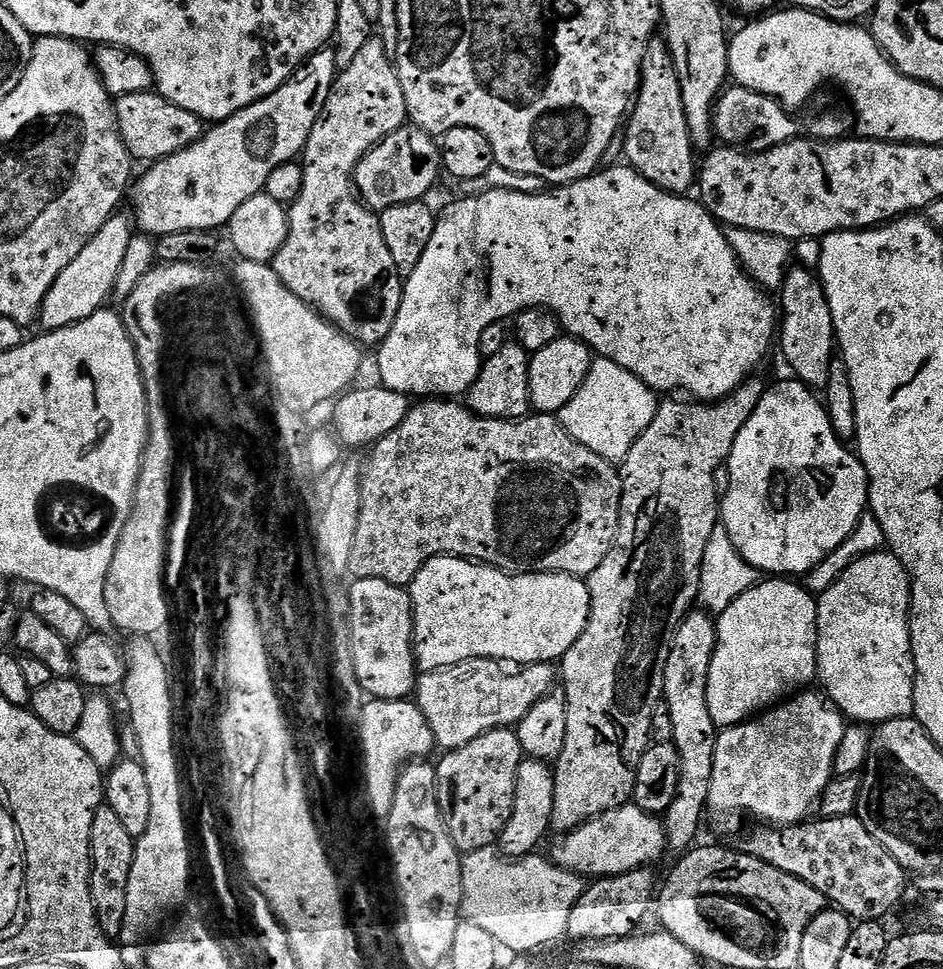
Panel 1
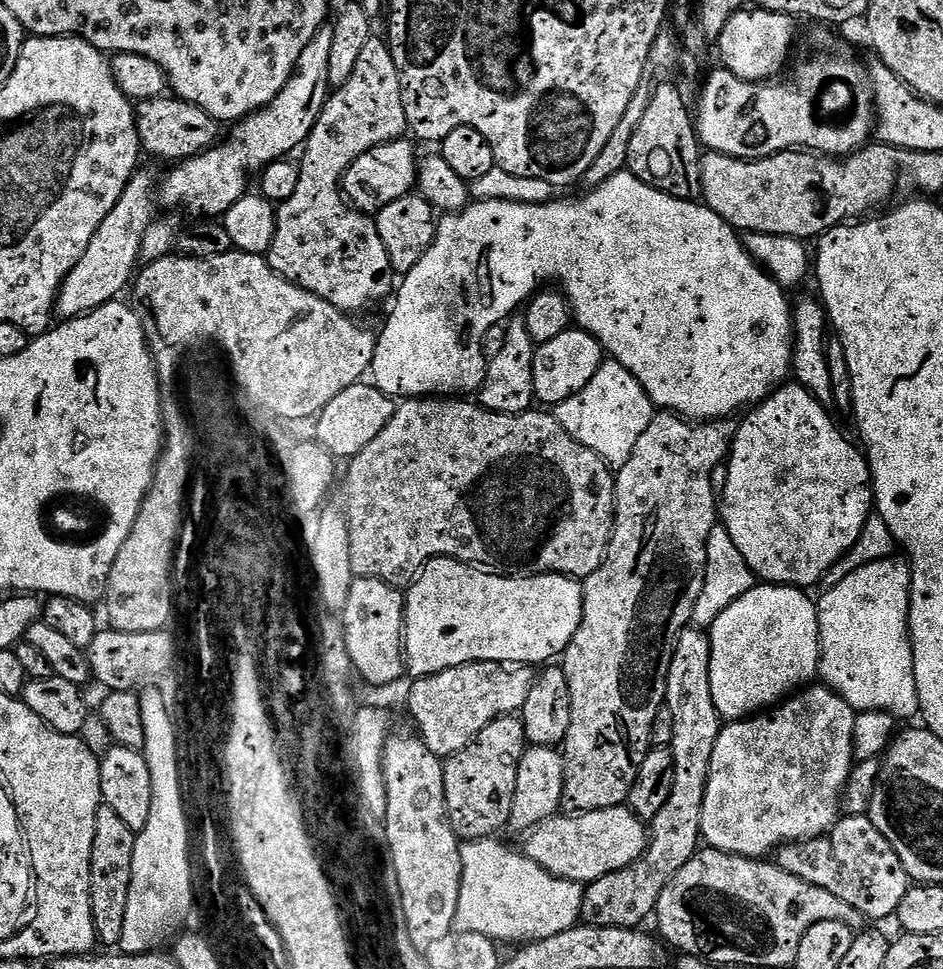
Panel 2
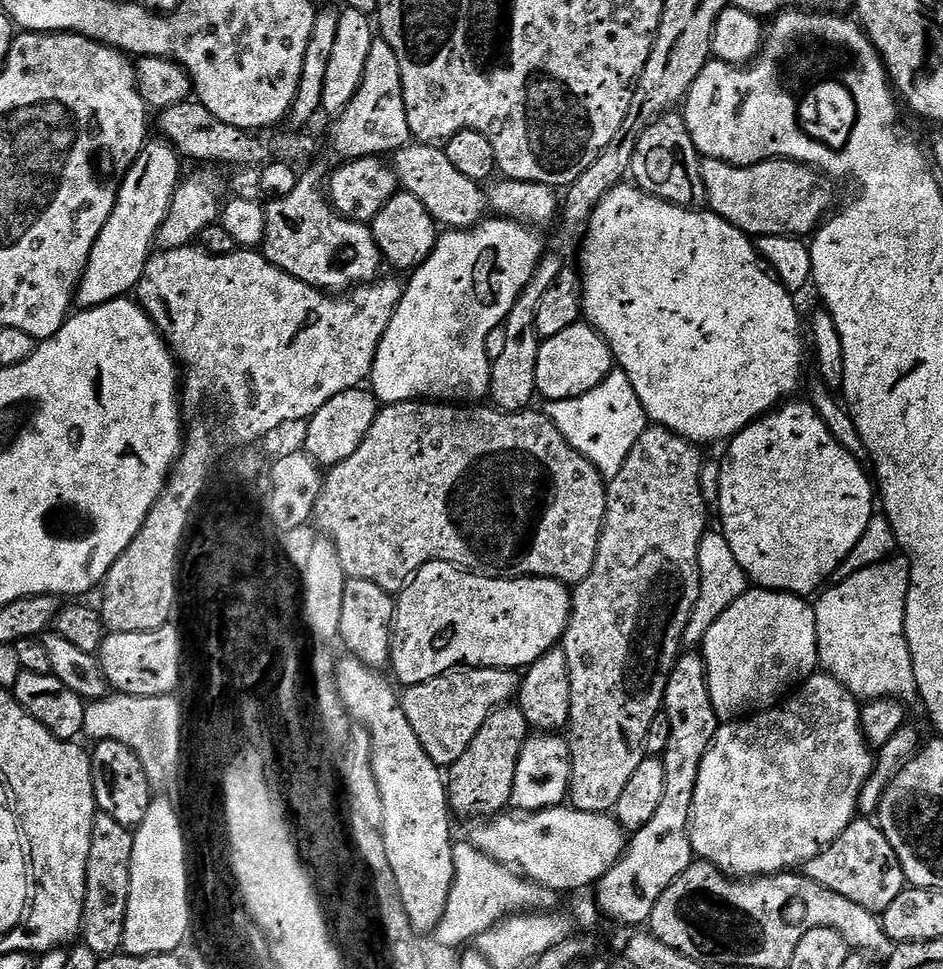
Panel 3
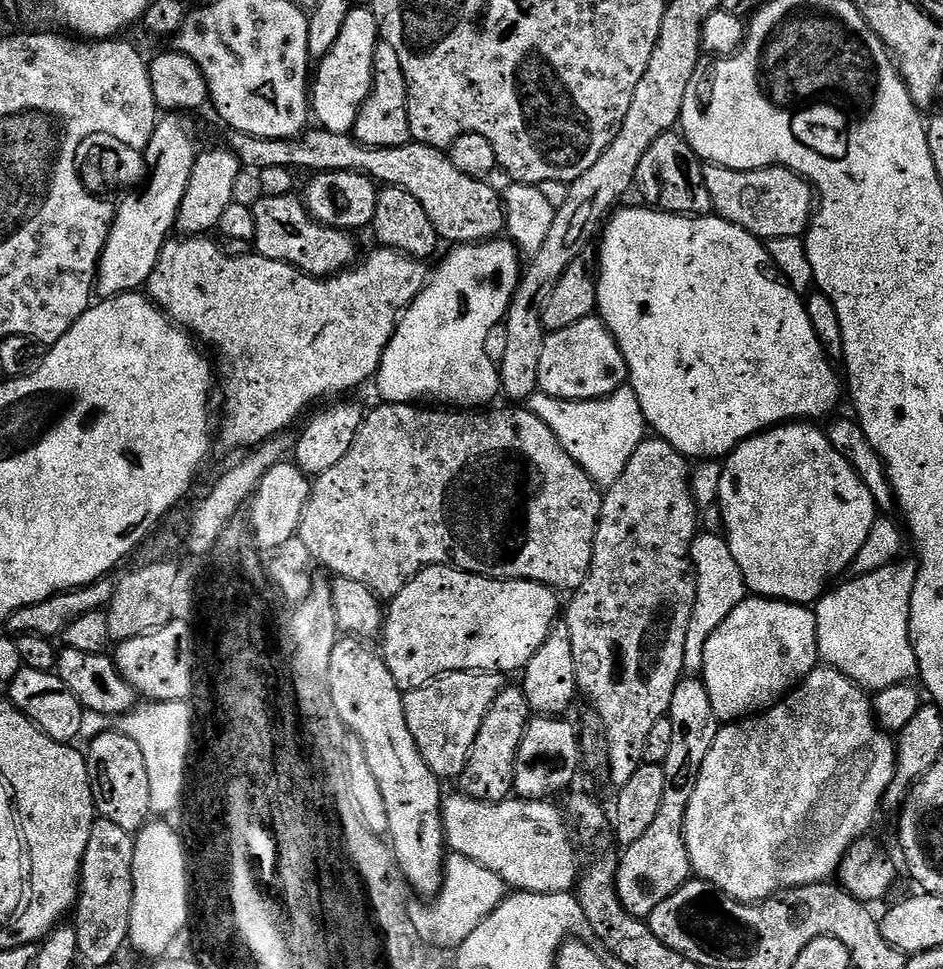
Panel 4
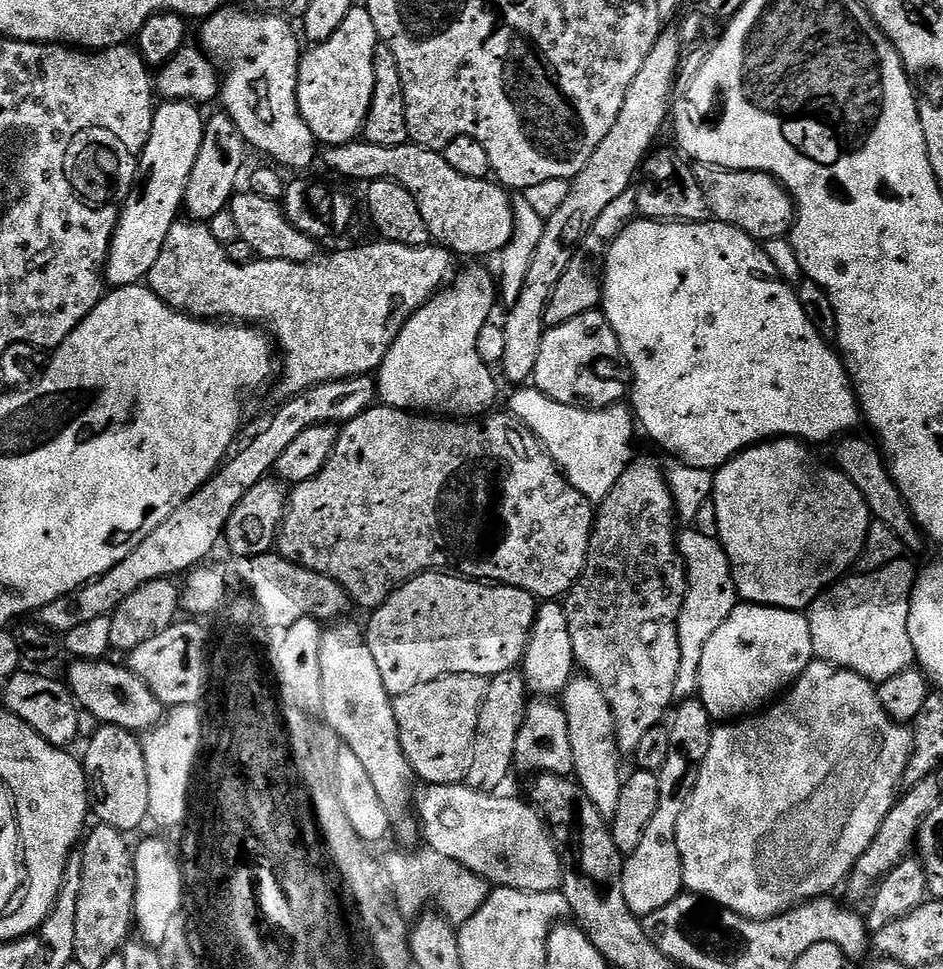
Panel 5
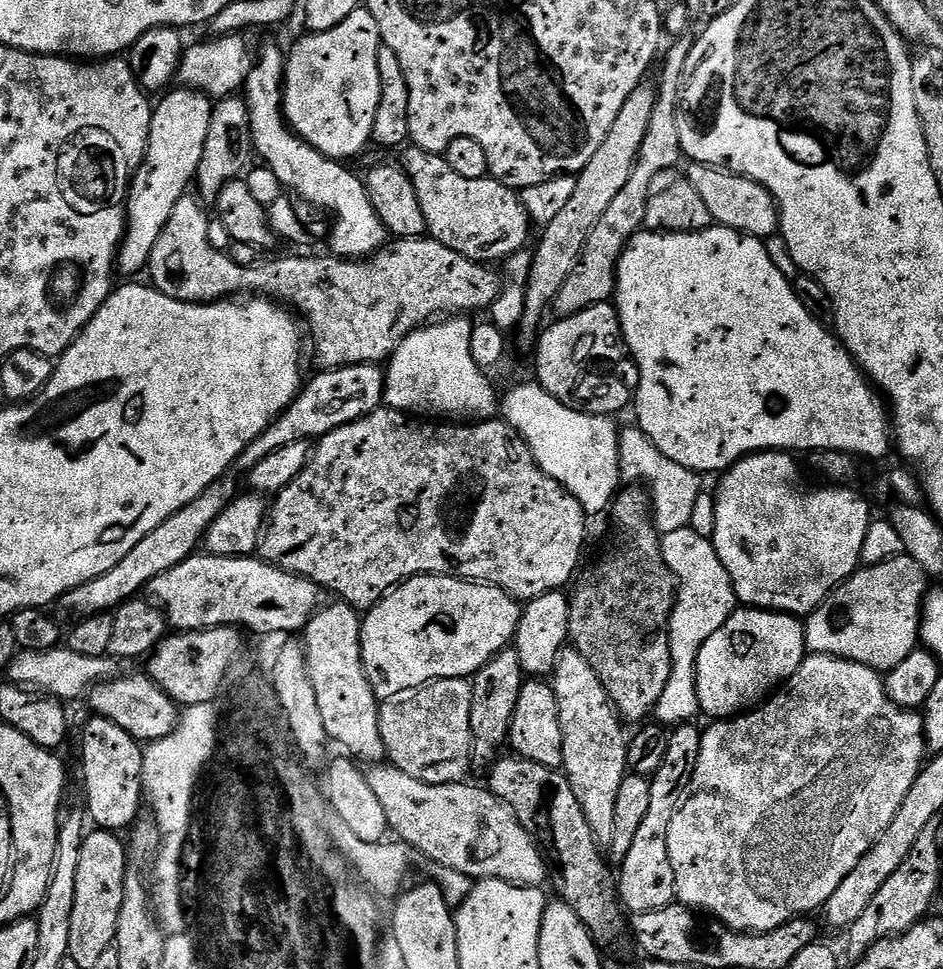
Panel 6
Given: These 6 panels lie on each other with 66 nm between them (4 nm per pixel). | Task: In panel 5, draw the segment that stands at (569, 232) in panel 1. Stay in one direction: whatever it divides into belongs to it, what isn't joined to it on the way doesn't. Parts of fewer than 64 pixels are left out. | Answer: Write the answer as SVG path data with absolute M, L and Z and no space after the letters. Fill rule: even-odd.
M709 218L699 224L633 219L632 223L626 224L616 235L616 239L608 245L606 259L602 264L602 279L604 281L602 311L618 338L621 357L625 361L628 359L628 368L632 371L630 407L635 419L642 432L645 432L662 451L676 456L672 458L679 463L715 470L754 444L762 444L777 438L791 438L815 445L814 443L820 444L823 440L835 441L851 433L848 431L856 423L858 425L861 423L860 405L856 401L852 380L844 368L839 351L829 341L824 340L818 334L818 330L814 330L810 318L806 318L806 310L802 310L797 289L780 275L774 262L770 262L770 258L764 252L764 244L752 236L747 236L742 230L723 224L721 220L715 218ZM468 268L459 273L447 286L440 289L435 296L431 296L421 308L412 316L407 317L402 327L396 333L394 346L388 348L386 358L378 369L378 396L387 407L402 408L417 414L439 414L444 418L480 418L485 414L491 413L497 407L496 404L496 380L492 377L493 369L478 358L478 334L482 334L482 326L486 326L493 319L492 307L498 304L498 280L484 268Z

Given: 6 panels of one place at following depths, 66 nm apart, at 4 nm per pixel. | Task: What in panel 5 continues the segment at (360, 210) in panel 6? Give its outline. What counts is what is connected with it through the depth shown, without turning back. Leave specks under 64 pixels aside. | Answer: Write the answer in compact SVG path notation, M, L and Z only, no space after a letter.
M229 6L219 8L212 16L207 17L199 25L199 47L203 49L209 60L215 62L222 72L222 83L218 97L223 111L227 112L242 138L247 140L253 149L265 152L277 160L277 165L285 164L288 168L308 168L318 160L318 141L313 136L310 126L300 113L298 106L298 70L300 69L300 57L302 55L301 37L294 29L293 21L282 16L265 16L263 14L251 14L247 16L240 8Z

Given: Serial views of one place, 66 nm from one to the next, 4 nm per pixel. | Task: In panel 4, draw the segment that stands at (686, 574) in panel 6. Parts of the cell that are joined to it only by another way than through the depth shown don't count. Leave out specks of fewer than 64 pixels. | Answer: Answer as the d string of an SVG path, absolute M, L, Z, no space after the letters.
M700 532L693 538L692 569L696 572L696 601L686 630L684 666L689 673L696 674L704 667L704 644L712 637L714 630L718 630L718 626L722 626L728 615L746 599L746 589L742 570L738 570L738 562L734 562L734 554L730 554L730 546L723 535Z

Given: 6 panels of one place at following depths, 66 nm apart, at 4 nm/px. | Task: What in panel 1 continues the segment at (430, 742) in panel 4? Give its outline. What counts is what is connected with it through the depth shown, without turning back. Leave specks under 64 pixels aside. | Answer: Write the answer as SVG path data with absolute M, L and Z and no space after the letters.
M467 660L423 673L414 689L414 703L426 714L441 749L461 748L495 728L512 728L526 718L530 706L553 691L558 672L552 664L525 664L507 672L498 660Z

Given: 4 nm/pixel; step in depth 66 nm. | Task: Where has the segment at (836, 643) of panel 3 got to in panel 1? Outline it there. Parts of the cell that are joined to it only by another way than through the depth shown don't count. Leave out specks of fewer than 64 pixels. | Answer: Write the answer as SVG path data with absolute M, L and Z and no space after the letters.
M881 550L863 556L850 565L825 592L819 593L816 601L816 670L823 691L849 721L870 726L879 726L887 720L903 720L914 713L914 686L916 685L916 657L912 654L912 577L908 575L904 564L891 551Z

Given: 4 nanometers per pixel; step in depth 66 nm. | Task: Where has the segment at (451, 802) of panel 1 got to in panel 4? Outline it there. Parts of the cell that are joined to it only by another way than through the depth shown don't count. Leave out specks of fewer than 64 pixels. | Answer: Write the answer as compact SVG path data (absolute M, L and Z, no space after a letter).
M504 687L498 694L498 698L494 698L482 722L480 733L474 738L474 746L470 750L466 766L458 777L459 791L463 795L487 804L496 804L513 795L512 783L514 782L516 755L529 719L530 709L523 687Z

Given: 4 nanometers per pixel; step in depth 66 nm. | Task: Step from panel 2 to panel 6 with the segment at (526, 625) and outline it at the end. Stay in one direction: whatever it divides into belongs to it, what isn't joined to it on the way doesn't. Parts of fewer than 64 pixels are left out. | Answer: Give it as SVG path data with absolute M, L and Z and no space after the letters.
M415 576L404 581L362 616L362 662L376 699L383 702L435 680L475 676L482 666L515 641L521 611L521 601L492 584L462 580L458 576Z

